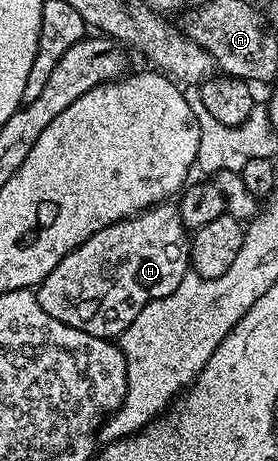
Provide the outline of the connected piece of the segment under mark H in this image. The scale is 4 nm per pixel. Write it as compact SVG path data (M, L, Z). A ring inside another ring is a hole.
M161 204L151 206L132 218L125 218L123 222L110 224L102 228L102 232L94 232L90 240L71 250L59 262L54 272L35 287L34 293L38 304L42 304L42 312L54 316L54 320L62 320L62 324L70 324L70 328L78 328L78 332L86 332L90 336L116 340L126 328L130 328L134 316L138 316L146 304L170 296L170 292L182 284L189 270L189 231L184 229L180 211L175 205Z

